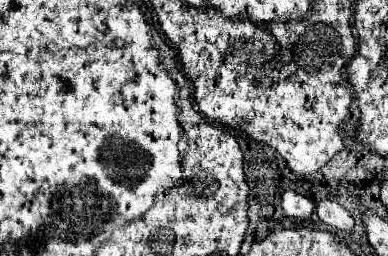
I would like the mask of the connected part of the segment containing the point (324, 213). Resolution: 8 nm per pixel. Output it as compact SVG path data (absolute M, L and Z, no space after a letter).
M323 198L317 202L317 216L321 218L321 222L325 222L337 230L345 230L345 232L351 232L353 224L355 224L351 214L331 198Z

